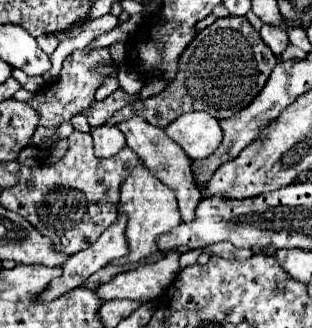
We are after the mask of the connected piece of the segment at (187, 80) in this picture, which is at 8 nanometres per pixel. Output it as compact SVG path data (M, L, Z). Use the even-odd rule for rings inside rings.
M219 18L217 22L201 30L187 46L187 50L179 58L177 78L161 94L131 102L123 110L115 112L107 120L107 126L117 126L119 122L137 114L145 122L163 128L181 114L193 110L205 110L217 120L231 118L239 110L247 108L249 102L263 90L277 62L279 60L275 58L275 54L271 54L271 48L261 40L259 30L255 30L247 18Z

